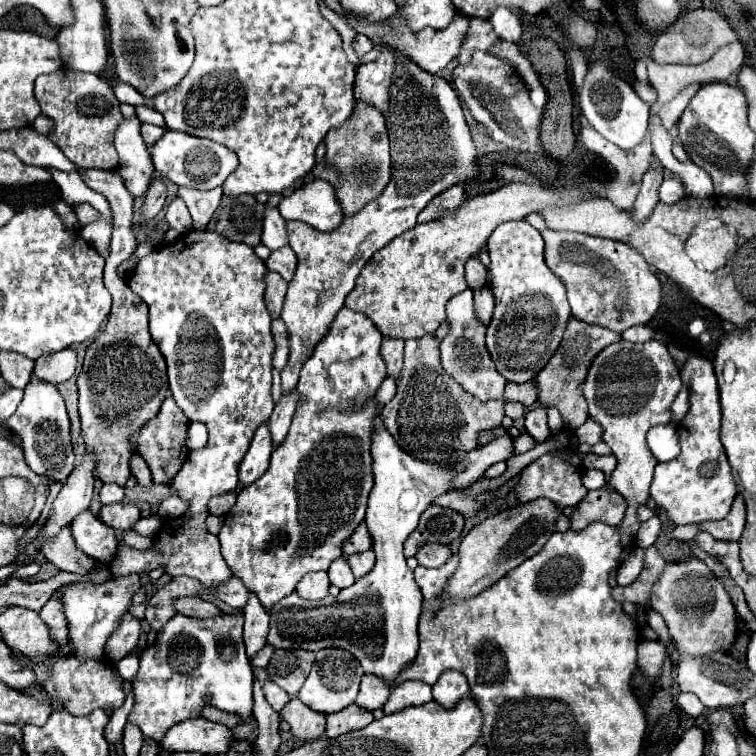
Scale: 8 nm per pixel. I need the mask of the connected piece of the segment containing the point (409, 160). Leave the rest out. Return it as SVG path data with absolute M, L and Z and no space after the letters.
M377 47L377 49L379 49L379 57L357 69L355 89L363 103L377 107L385 117L389 141L391 141L391 161L393 161L391 163L391 183L381 193L381 197L367 203L353 217L345 217L341 227L331 233L321 233L301 221L287 221L289 245L297 253L299 265L297 265L295 277L289 283L289 291L287 291L283 313L281 313L281 319L285 321L285 327L289 333L289 361L287 361L285 369L281 371L283 395L291 393L297 387L299 371L301 371L303 363L311 357L315 345L325 337L331 321L343 307L345 297L353 291L355 279L359 277L365 263L373 257L373 253L379 251L381 247L385 247L395 237L399 237L401 233L413 229L417 225L417 215L427 207L427 203L433 197L437 197L439 193L443 193L445 189L449 189L457 183L467 183L467 181L473 181L479 177L475 143L473 143L471 131L465 123L459 97L457 97L455 89L451 87L451 83L439 75L423 71L409 57L405 57L405 53L399 53L399 51L393 51L387 47Z

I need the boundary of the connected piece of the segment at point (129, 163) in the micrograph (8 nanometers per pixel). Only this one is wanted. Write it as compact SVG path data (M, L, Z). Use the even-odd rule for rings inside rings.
M125 117L121 121L115 131L115 149L121 159L117 171L123 177L127 189L135 197L145 195L155 169L147 145L143 143L141 121L137 117Z

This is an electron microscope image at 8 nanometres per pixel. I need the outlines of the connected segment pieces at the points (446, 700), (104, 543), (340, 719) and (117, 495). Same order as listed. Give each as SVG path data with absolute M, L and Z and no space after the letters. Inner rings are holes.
M445 671L433 685L433 697L445 709L453 709L461 699L469 697L469 691L467 679L459 671Z
M91 509L81 511L73 523L73 537L81 551L85 551L93 559L113 559L117 551L117 535L105 523L99 521Z
M349 705L337 713L331 713L327 715L327 731L325 735L327 737L339 737L343 733L349 733L349 731L355 731L355 729L361 729L365 725L369 725L373 721L373 713L357 707L357 705Z
M103 485L101 487L101 493L99 493L99 497L101 497L101 503L103 505L111 505L111 503L119 503L121 499L123 499L123 487L119 487L119 485Z

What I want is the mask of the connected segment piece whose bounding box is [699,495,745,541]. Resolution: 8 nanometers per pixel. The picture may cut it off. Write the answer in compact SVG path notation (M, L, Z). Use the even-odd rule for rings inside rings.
M741 495L735 497L735 503L725 519L713 521L711 525L709 525L709 521L699 523L701 531L711 533L719 541L739 541L743 527L745 527L745 503L743 503Z

